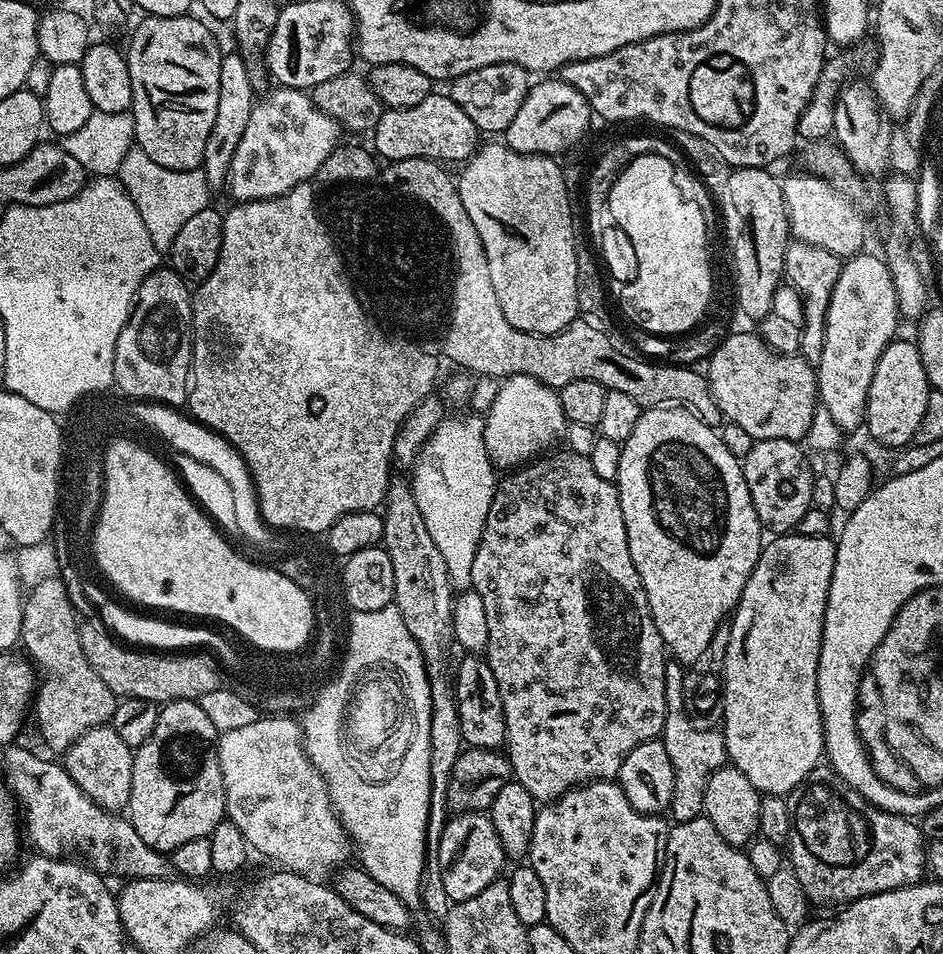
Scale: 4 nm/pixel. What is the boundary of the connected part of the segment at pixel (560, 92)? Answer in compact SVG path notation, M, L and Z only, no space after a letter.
M544 78L541 80L544 80L541 84L533 83L529 87L526 98L522 102L518 114L514 117L514 122L510 122L508 129L502 133L502 140L509 148L513 148L515 152L521 152L522 154L530 154L532 152L536 156L556 158L559 157L559 152L566 151L571 144L576 144L583 138L584 131L588 128L588 123L594 120L594 113L586 102L586 98L582 98L582 94L578 94L578 90L574 90L574 86L570 86L559 78Z

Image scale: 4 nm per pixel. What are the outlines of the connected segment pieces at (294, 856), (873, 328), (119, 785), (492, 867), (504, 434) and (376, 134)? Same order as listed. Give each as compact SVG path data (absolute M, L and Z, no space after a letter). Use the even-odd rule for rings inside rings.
M259 716L254 723L223 732L217 739L219 765L222 767L223 788L226 790L225 815L242 831L249 847L278 863L281 869L321 881L343 867L352 854L351 837L340 823L329 798L328 783L309 760L304 750L303 729L296 721L284 716Z
M861 254L843 261L826 314L826 342L822 346L822 358L815 365L819 403L830 412L830 417L834 418L834 422L843 430L864 424L870 382L874 382L874 370L878 370L878 358L882 358L886 346L891 344L897 335L896 320L901 319L898 298L887 263L881 257L879 260L876 256L868 255Z
M111 726L86 730L82 738L75 740L63 753L64 769L74 778L74 782L99 808L107 812L123 813L130 802L130 782L134 778L132 758L134 750L118 738Z
M462 812L448 820L441 836L438 857L443 885L452 902L474 898L474 894L479 894L481 890L486 890L486 886L501 879L505 871L506 857L502 850L502 838L498 838L498 830L494 830L491 815L482 812Z
M509 376L501 384L504 385L497 390L492 405L489 406L488 412L486 411L486 454L493 468L515 470L535 461L545 450L551 449L551 444L563 437L569 422L562 414L559 391L538 382L538 378Z
M436 90L432 95L422 98L418 106L385 110L382 118L378 118L378 126L372 129L370 139L375 155L384 162L402 158L466 162L481 143L482 133L474 126L474 122L470 122L466 110L462 110L462 106L452 100L451 95L444 93L443 96L440 90Z

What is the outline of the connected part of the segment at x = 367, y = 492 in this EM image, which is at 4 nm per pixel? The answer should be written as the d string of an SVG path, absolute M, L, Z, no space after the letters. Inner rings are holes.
M311 183L299 184L284 196L236 202L231 205L232 209L224 212L222 254L218 254L218 266L214 266L211 274L192 292L192 374L186 408L193 420L199 420L220 436L225 436L240 451L260 499L260 513L268 525L273 529L293 528L296 532L324 534L331 524L338 522L338 518L351 512L370 512L385 503L390 481L388 467L394 464L392 447L395 436L403 420L419 405L416 398L420 394L408 392L412 388L404 386L404 378L400 378L400 382L394 378L392 384L392 376L384 378L378 374L382 368L382 354L390 350L391 340L384 340L384 336L368 328L364 316L360 316L360 308L356 308L356 300L352 300L348 288L340 284L332 249L321 232L318 214L311 211L313 194Z

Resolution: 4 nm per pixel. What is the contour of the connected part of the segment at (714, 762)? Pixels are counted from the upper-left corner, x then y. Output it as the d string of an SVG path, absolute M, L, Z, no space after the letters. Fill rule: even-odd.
M679 662L665 663L666 722L662 739L666 746L666 754L670 757L670 766L674 766L674 798L670 798L668 812L671 819L677 824L690 822L690 818L704 815L706 782L710 782L710 774L714 774L719 768L728 764L728 751L723 731L719 727L705 726L703 723L693 720L686 710L685 675L685 665Z

